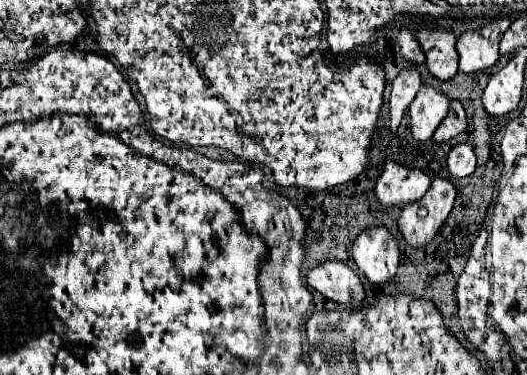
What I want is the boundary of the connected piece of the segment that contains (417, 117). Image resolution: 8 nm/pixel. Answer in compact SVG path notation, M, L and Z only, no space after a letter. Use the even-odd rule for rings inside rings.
M421 86L417 98L409 106L411 134L415 140L425 142L433 138L433 132L449 112L449 100L431 86Z

